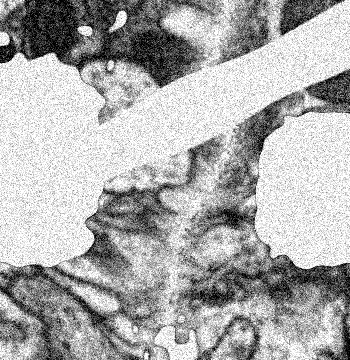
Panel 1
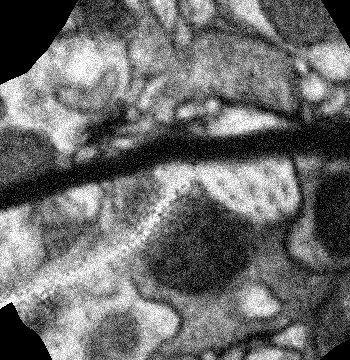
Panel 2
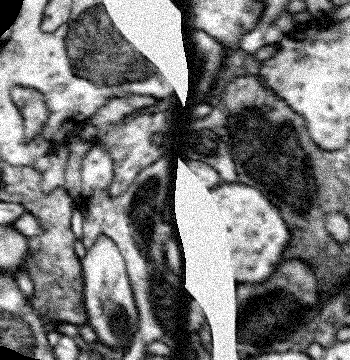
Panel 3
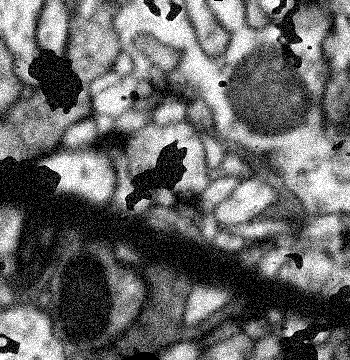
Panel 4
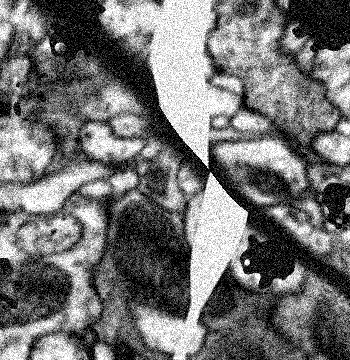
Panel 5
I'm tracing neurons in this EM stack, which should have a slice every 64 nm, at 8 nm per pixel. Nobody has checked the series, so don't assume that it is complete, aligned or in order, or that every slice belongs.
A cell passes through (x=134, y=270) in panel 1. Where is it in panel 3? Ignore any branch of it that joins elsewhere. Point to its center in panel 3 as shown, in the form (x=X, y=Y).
(x=108, y=296)

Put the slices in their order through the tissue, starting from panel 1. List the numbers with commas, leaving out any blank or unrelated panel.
1, 5, 4, 2, 3

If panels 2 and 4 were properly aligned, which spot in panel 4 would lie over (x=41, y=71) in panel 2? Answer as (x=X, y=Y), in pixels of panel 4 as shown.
(x=198, y=15)

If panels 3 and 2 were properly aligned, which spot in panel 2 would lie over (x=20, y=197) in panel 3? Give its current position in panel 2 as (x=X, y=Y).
(x=156, y=50)

